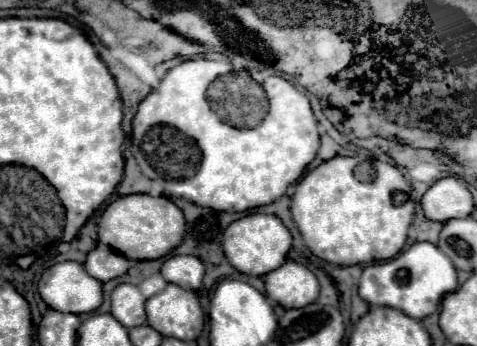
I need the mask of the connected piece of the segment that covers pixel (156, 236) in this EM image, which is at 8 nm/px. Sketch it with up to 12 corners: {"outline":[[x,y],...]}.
{"outline":[[164,196],[108,204],[98,240],[128,260],[156,260],[184,236]]}

